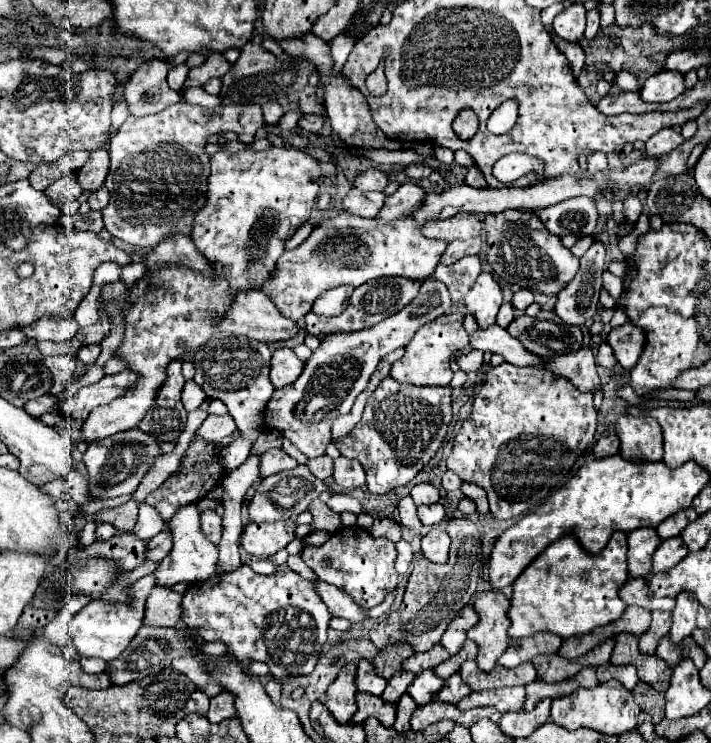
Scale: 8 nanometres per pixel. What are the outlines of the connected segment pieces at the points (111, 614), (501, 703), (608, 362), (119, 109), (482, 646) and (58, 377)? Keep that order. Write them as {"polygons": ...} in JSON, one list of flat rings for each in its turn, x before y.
{"polygons":[[[132,588,134,590,134,602,124,606,124,604,108,604,104,600,96,600,96,602,88,602,70,622,70,636,74,640,74,646,78,650,80,656,96,656,102,658,106,662,118,658,128,644,132,642,132,638,136,636,138,628,142,626,142,618,144,618,144,600,148,598,148,590,140,590,140,588]],[[522,686,498,688,498,690,486,690,486,692,472,692,470,696,462,698,456,706,462,710,470,710,476,706,494,706,500,714,516,712,516,710,522,710,524,696,526,696,526,690]],[[602,342,602,344,598,346,598,352,596,352,596,362,598,362,600,366,604,366,604,368,614,368,616,358,614,358,612,348,610,348,610,344,608,344,608,342]],[[125,102,116,104,111,112,112,126,108,132,108,140,118,131,124,120,129,116,129,111]],[[482,592,472,602,474,610,480,616,480,622,468,630,468,638,478,644,478,658,476,664,484,672,490,672,502,652,508,648,508,624,506,610,510,606,510,600,502,592]],[[44,356,42,364,52,372,54,386,52,386,52,396,60,396,70,384,72,376,76,370,76,358,74,356]]]}

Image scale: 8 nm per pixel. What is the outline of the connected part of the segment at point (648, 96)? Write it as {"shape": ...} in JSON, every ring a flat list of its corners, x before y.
{"shape":[[658,72,650,76,642,86,642,100,644,102,670,102,684,94,684,74,680,72]]}

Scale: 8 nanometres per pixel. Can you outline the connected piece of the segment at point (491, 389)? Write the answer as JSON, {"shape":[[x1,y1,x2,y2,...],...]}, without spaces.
{"shape":[[504,362,486,372,486,380,474,396,470,416,454,438,454,446,448,456,448,470,458,474,464,482,486,490,494,518,510,520,522,516,536,504,546,502,568,482,574,462,594,440,596,418,598,412,594,408,592,394,578,392,570,380,562,380,562,376,554,376,554,372,540,368,514,368]]}

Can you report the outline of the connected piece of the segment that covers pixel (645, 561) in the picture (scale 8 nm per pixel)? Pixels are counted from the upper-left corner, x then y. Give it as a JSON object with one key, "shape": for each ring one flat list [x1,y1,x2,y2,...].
{"shape":[[636,528,628,534,628,570,630,576,646,578,652,570,652,554,660,538,654,528]]}

